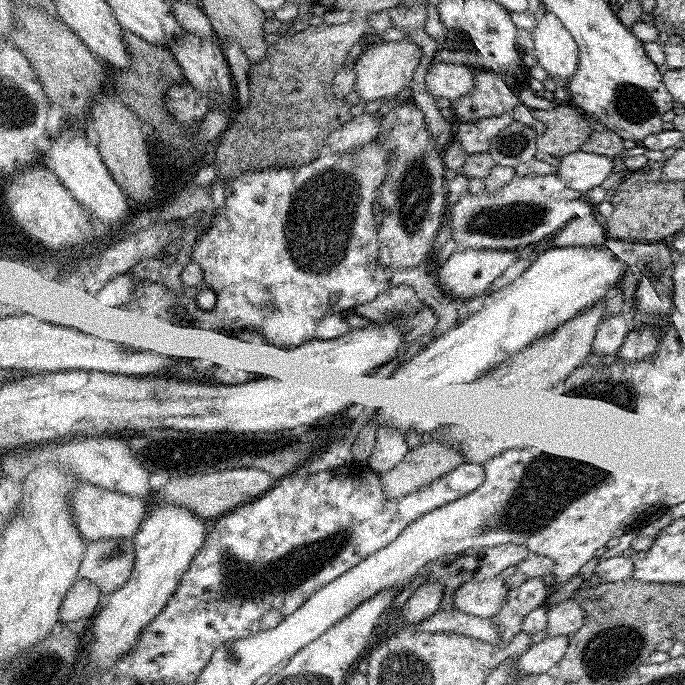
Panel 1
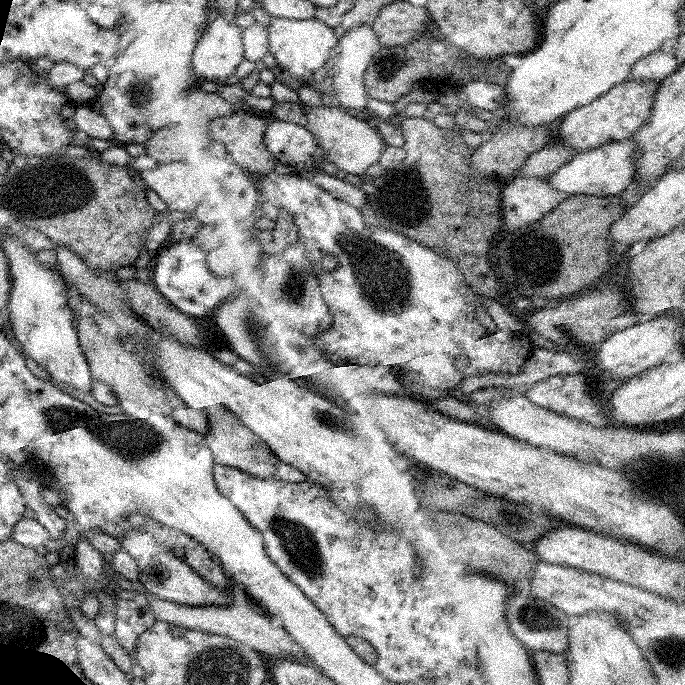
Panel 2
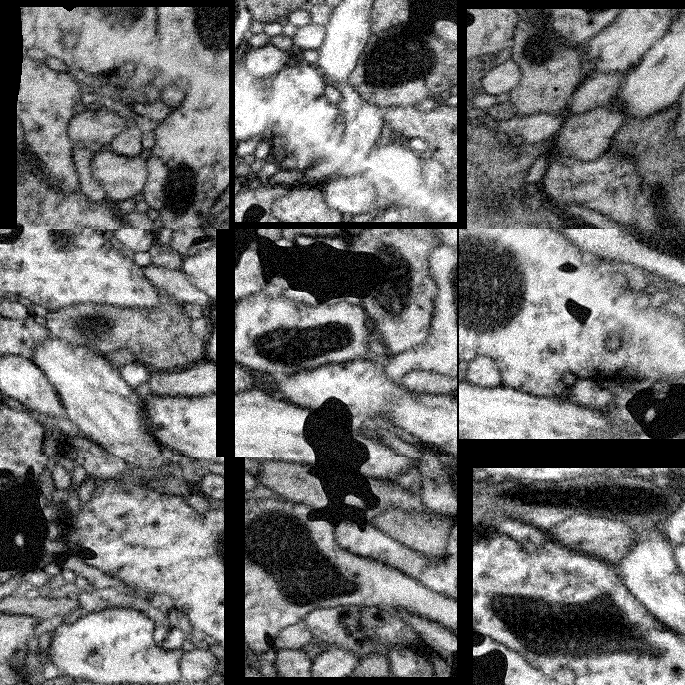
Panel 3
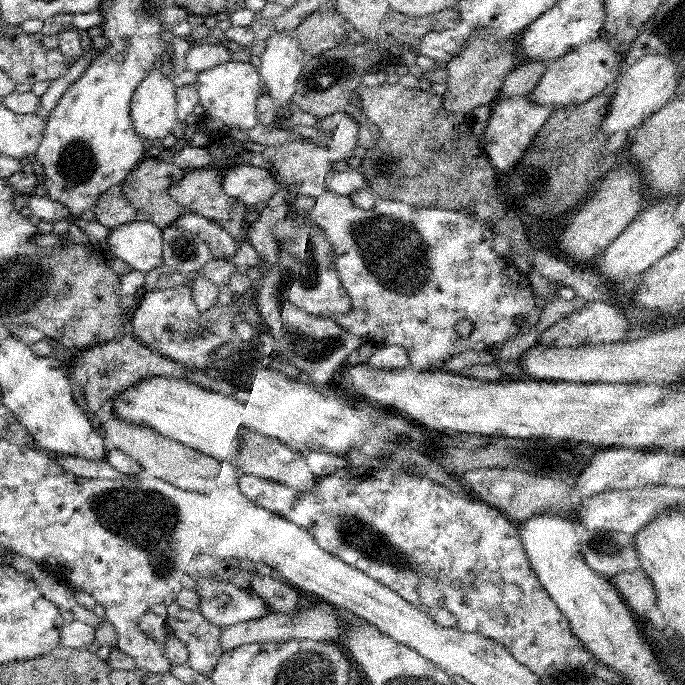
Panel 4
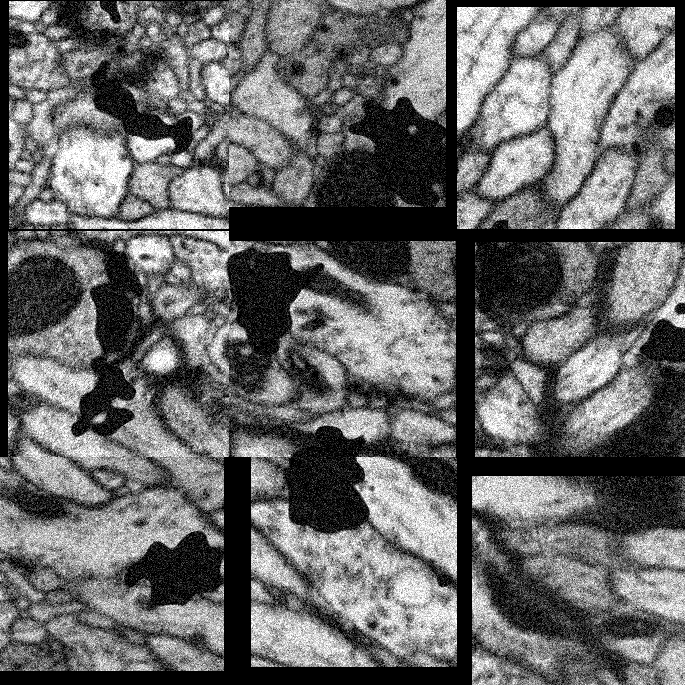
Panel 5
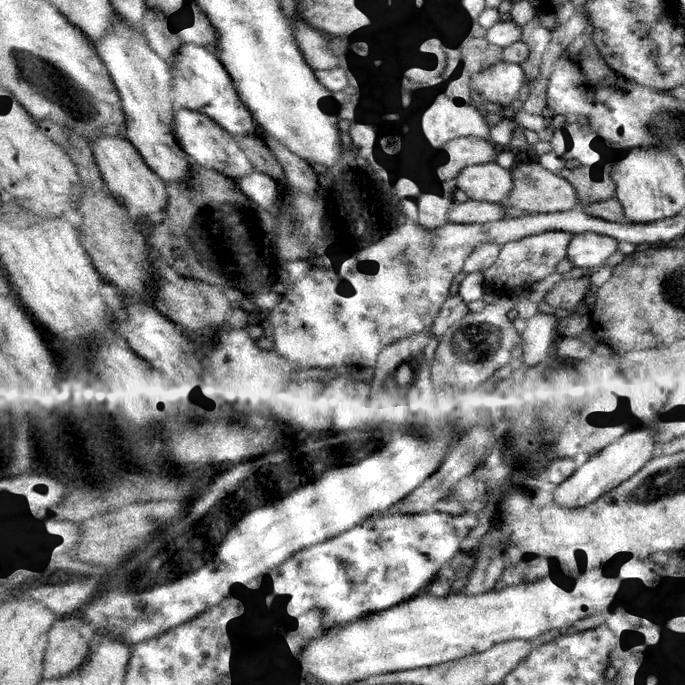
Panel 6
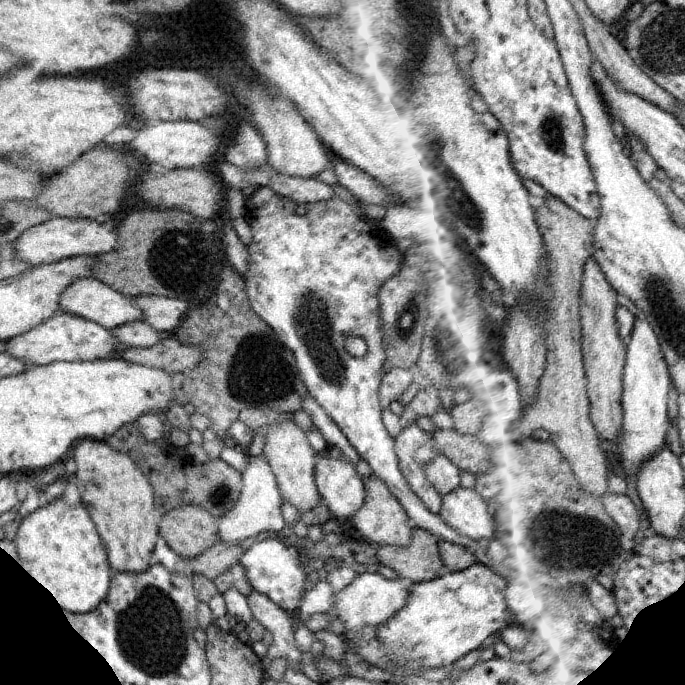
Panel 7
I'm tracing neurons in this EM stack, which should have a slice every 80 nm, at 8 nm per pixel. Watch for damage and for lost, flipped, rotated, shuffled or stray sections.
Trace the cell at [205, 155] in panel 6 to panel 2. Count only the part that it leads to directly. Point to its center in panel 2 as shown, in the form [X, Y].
[607, 172]

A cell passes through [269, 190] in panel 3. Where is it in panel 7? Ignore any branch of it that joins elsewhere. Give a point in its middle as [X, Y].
[419, 560]

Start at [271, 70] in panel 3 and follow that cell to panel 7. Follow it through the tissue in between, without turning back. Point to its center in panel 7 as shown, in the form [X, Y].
[280, 624]

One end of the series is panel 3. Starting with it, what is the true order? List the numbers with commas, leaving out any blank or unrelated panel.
3, 1, 4, 2, 7, 5, 6

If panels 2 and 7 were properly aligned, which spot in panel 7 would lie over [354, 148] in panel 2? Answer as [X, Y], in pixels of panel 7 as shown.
[283, 443]

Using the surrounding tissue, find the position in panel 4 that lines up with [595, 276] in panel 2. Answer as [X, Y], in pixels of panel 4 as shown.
[593, 186]

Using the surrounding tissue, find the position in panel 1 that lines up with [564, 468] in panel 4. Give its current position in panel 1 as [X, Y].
[154, 463]

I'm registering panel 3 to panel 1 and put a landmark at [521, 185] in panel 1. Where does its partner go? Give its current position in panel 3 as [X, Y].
[280, 313]

